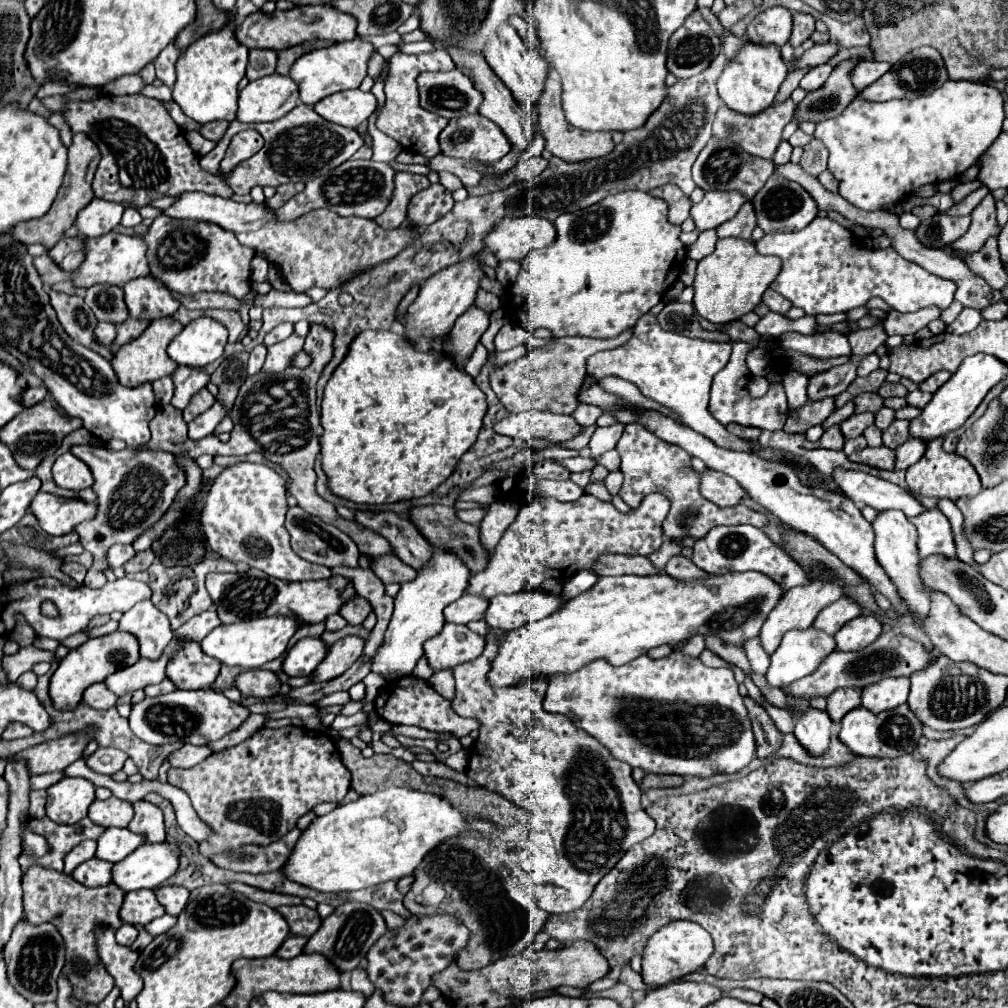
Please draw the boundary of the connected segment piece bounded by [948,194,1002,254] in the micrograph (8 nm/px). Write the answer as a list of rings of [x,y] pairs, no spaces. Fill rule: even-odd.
[[[988,194],[972,212],[972,224],[968,232],[958,238],[956,242],[948,244],[956,254],[972,254],[978,252],[988,238],[1000,234],[1000,226],[996,222],[996,208],[994,208],[994,198]]]

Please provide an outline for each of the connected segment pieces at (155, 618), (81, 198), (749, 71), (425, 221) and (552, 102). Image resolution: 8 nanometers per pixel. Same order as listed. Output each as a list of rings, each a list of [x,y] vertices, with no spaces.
[[[142,600],[124,612],[120,630],[132,632],[138,638],[140,656],[148,660],[158,660],[168,642],[174,638],[168,618],[150,600]]]
[[[76,134],[72,138],[72,144],[68,148],[68,166],[66,166],[66,176],[64,182],[58,190],[58,196],[52,204],[52,208],[40,218],[40,220],[32,220],[28,224],[16,224],[16,228],[12,228],[12,236],[14,240],[18,240],[24,246],[30,244],[42,244],[46,250],[54,248],[54,244],[64,236],[64,232],[74,224],[78,212],[88,206],[94,198],[92,192],[92,178],[96,172],[96,166],[100,162],[100,150],[92,144],[92,140],[88,140],[88,136],[84,134]]]
[[[744,40],[742,50],[724,68],[718,80],[718,94],[732,112],[738,112],[744,116],[756,116],[772,106],[786,74],[788,74],[788,66],[782,60],[778,48],[768,48],[768,46],[760,46]]]
[[[434,184],[426,190],[420,190],[410,198],[408,204],[408,224],[414,230],[426,228],[444,214],[448,214],[454,206],[450,192],[442,184]]]
[[[550,76],[544,86],[544,96],[540,96],[538,112],[540,112],[540,132],[546,140],[546,150],[550,150],[554,156],[562,158],[564,162],[580,162],[580,160],[600,158],[614,150],[614,142],[608,132],[606,134],[604,132],[600,132],[600,134],[598,132],[582,132],[578,128],[568,126],[562,106],[560,106],[560,84],[558,84],[558,80],[554,80]]]

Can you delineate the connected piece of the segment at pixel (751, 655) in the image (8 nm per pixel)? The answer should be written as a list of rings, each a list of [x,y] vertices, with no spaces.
[[[760,636],[746,640],[746,642],[744,642],[744,650],[746,650],[746,656],[748,656],[752,668],[754,668],[758,674],[766,674],[766,670],[768,670],[768,666],[770,666],[770,656],[766,654],[766,650],[764,650],[762,644],[760,644]]]

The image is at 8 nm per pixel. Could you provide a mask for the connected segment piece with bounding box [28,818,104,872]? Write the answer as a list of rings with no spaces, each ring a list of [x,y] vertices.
[[[30,818],[28,826],[32,832],[44,836],[50,846],[50,850],[42,858],[38,858],[40,864],[44,864],[46,868],[54,868],[58,872],[62,872],[62,868],[64,868],[62,860],[64,860],[66,852],[70,852],[76,844],[80,844],[86,838],[96,840],[104,832],[104,828],[100,828],[98,824],[94,824],[88,818],[82,818],[74,826],[56,824],[50,818]]]

